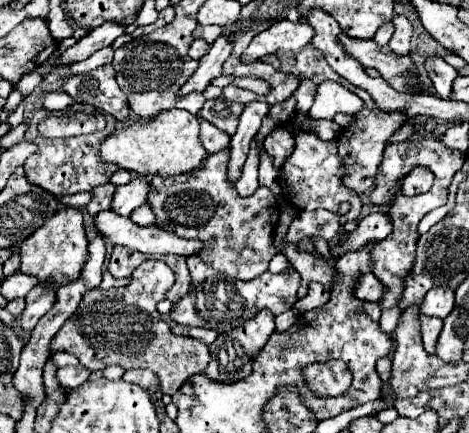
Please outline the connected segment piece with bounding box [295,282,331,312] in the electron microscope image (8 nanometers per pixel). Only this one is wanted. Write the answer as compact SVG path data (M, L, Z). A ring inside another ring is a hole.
M311 282L309 284L309 292L305 298L297 300L295 308L301 310L301 312L307 312L307 310L313 310L313 308L321 308L329 302L329 288L325 288L321 282Z

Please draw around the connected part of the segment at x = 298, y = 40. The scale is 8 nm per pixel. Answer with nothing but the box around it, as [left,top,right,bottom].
[241,20,313,64]

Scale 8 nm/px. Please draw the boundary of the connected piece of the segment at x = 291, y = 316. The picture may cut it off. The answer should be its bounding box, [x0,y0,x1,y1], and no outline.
[275,308,297,332]

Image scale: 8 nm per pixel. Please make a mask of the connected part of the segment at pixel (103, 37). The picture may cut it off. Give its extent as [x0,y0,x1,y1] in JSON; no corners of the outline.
[61,20,125,66]

